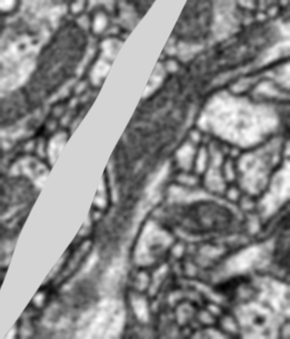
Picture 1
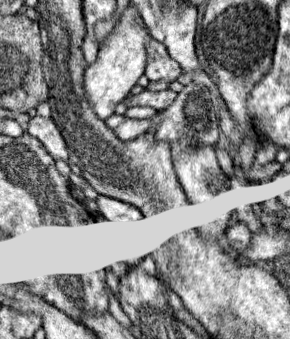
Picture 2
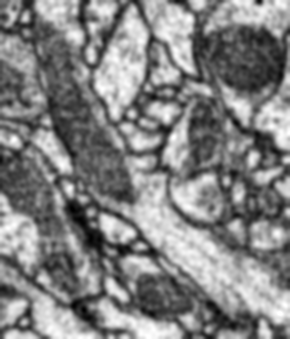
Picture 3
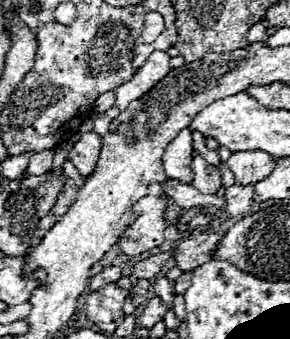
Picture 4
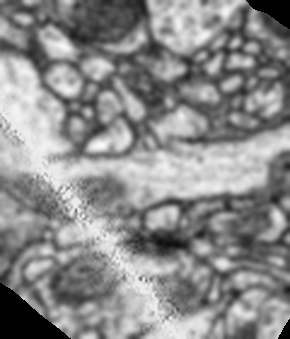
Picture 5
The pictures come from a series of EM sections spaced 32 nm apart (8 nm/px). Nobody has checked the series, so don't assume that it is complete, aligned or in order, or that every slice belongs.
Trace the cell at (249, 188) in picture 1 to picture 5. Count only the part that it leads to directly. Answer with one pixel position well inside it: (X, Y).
(67, 82)

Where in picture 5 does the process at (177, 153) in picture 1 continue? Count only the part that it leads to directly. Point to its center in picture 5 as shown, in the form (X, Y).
(118, 138)

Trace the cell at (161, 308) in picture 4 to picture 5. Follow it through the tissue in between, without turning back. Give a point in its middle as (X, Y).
(236, 61)

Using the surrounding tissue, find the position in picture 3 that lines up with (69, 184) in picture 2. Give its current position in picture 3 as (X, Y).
(73, 203)

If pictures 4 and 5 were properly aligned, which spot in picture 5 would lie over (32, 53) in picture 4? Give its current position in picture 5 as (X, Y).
(145, 335)

